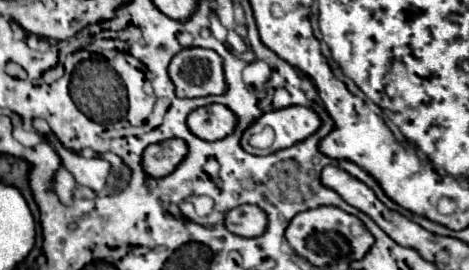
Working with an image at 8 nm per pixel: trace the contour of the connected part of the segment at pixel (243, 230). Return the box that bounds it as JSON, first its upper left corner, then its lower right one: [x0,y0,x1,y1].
[226,204,266,238]

